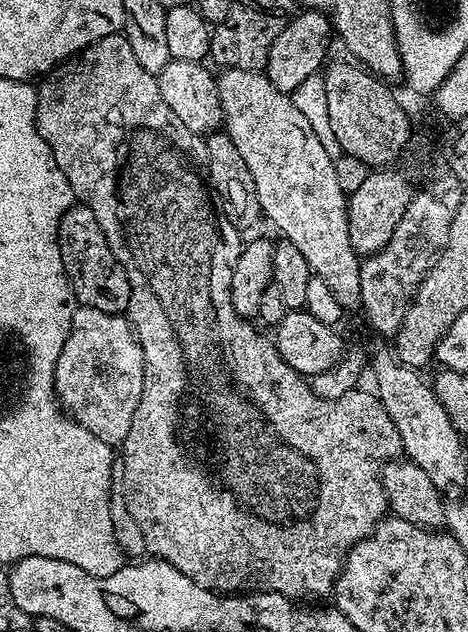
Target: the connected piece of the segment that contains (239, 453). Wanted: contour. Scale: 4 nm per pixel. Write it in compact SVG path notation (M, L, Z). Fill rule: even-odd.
M123 33L111 34L90 44L85 50L79 50L77 54L43 75L36 91L36 130L42 140L46 140L58 168L62 168L62 176L66 176L70 184L73 199L94 212L94 220L98 220L106 236L106 244L110 244L110 252L114 252L118 264L122 264L130 280L130 304L126 317L131 322L132 330L142 348L144 395L142 400L138 400L134 424L130 424L130 432L126 432L126 440L122 443L122 461L126 508L130 508L130 516L138 520L142 536L146 536L147 553L153 558L174 564L174 568L190 576L194 584L229 596L259 592L281 594L283 598L293 600L308 600L304 598L331 595L348 550L362 541L380 523L381 518L389 513L380 476L384 473L384 465L399 459L404 449L402 436L398 436L398 428L394 428L394 420L390 420L390 412L386 412L386 408L371 389L357 388L346 392L346 396L338 396L338 400L322 400L314 396L309 379L290 368L290 364L286 364L275 345L269 339L267 342L252 327L253 323L249 319L240 318L238 312L234 312L234 304L230 300L230 276L234 276L234 264L238 264L242 234L214 205L207 185L138 186L140 144L162 144L194 178L206 178L198 169L196 158L192 155L194 136L184 127L182 120L178 120L178 116L174 116L174 112L166 108L160 95L157 75L146 72L146 68L138 64L138 59L134 57L134 48L130 48Z

